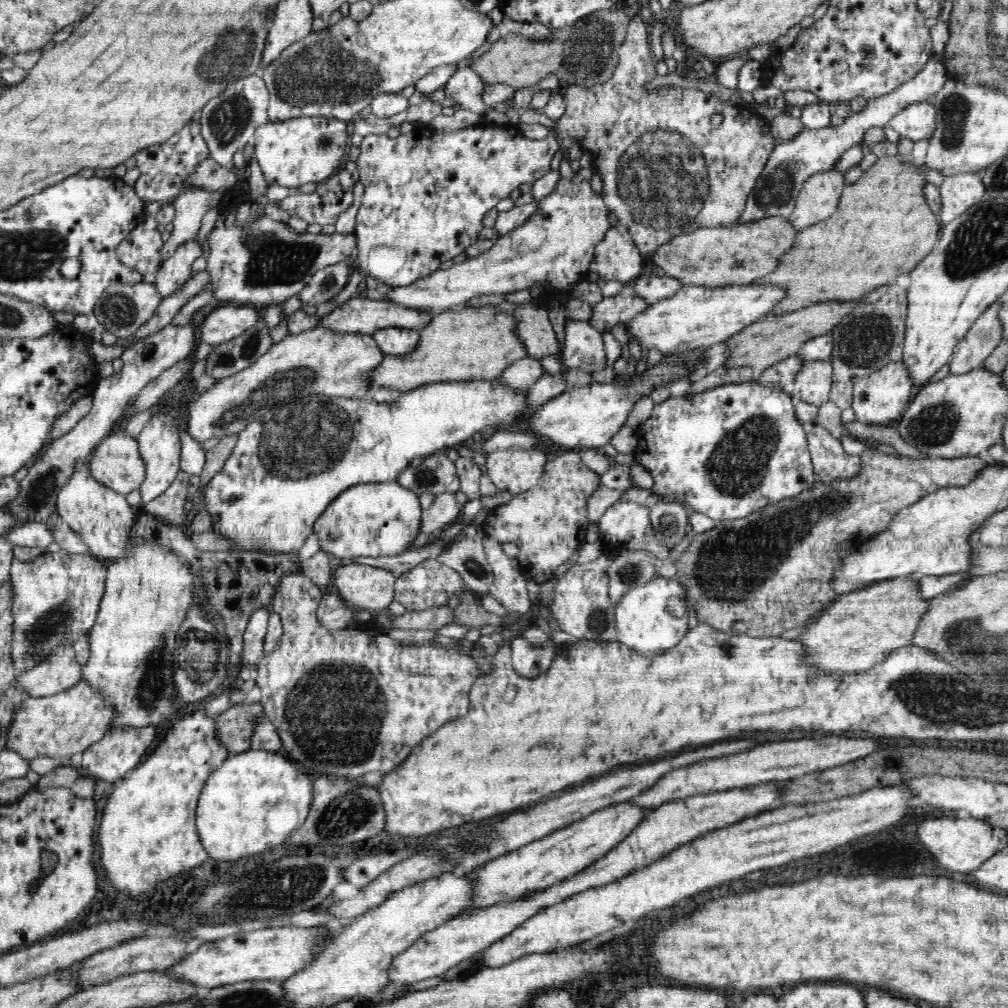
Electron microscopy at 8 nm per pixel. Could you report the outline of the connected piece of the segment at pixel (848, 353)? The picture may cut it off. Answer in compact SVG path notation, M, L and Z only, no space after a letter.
M896 282L886 286L882 290L880 300L872 304L856 304L852 308L852 314L842 318L842 322L834 327L830 335L832 337L833 377L829 400L834 402L841 410L850 408L853 401L853 384L858 378L862 378L876 372L890 364L901 360L905 324L907 318L907 290L900 288Z

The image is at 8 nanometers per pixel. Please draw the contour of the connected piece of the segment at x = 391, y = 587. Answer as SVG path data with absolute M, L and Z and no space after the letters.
M362 564L339 566L334 572L337 592L349 606L375 613L394 601L397 578L384 568Z

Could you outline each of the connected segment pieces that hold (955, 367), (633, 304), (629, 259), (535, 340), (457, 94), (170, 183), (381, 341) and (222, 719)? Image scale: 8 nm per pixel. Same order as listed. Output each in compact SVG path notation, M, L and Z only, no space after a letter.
M1004 301L992 304L970 327L952 353L949 369L952 374L966 374L970 370L982 367L984 360L1002 342L1002 322L998 319L998 310Z
M626 286L616 296L603 297L595 307L592 306L592 318L587 324L604 334L604 332L610 332L619 323L625 324L630 321L649 306L649 303L636 296L634 288Z
M622 223L611 226L595 246L589 270L596 272L598 279L606 281L627 283L632 278L641 277L642 252Z
M529 302L521 304L513 312L518 321L515 334L520 338L520 343L524 343L530 359L540 360L545 356L558 356L563 352L565 345L558 343L556 333L544 309Z
M459 65L445 86L445 96L461 104L462 108L468 108L481 116L488 112L482 100L486 83L469 66Z
M191 121L166 143L147 146L135 154L136 167L139 170L138 180L135 180L132 186L135 196L141 201L160 202L162 200L162 202L172 203L180 192L191 188L185 186L185 179L194 173L198 162L209 155L207 142L201 134L200 122Z
M388 328L372 335L384 355L406 356L414 352L420 342L420 331L416 329Z
M259 701L232 705L215 716L217 740L227 748L230 755L250 749L253 724L258 717L265 718Z

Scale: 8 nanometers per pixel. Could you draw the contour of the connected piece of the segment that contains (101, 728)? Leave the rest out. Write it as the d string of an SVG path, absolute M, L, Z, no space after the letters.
M83 678L76 686L44 698L26 697L13 710L13 719L7 728L5 748L17 752L22 759L32 761L39 757L67 760L84 752L98 742L109 730L115 717L115 708L105 704L101 694Z

